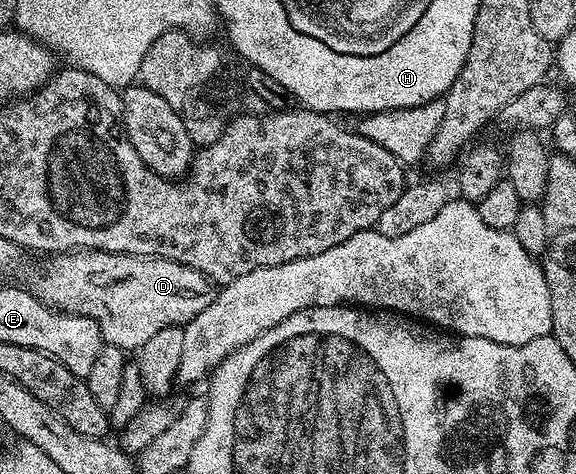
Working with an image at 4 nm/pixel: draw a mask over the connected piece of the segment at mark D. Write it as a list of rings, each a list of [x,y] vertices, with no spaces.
[[[74,250],[50,255],[48,260],[49,276],[38,278],[37,288],[35,287],[37,299],[59,312],[91,318],[99,326],[102,341],[105,344],[114,344],[116,348],[140,350],[147,338],[159,334],[159,330],[184,326],[203,314],[203,310],[211,306],[215,295],[213,281],[208,280],[199,270],[183,266],[174,260],[160,260],[157,256]]]

